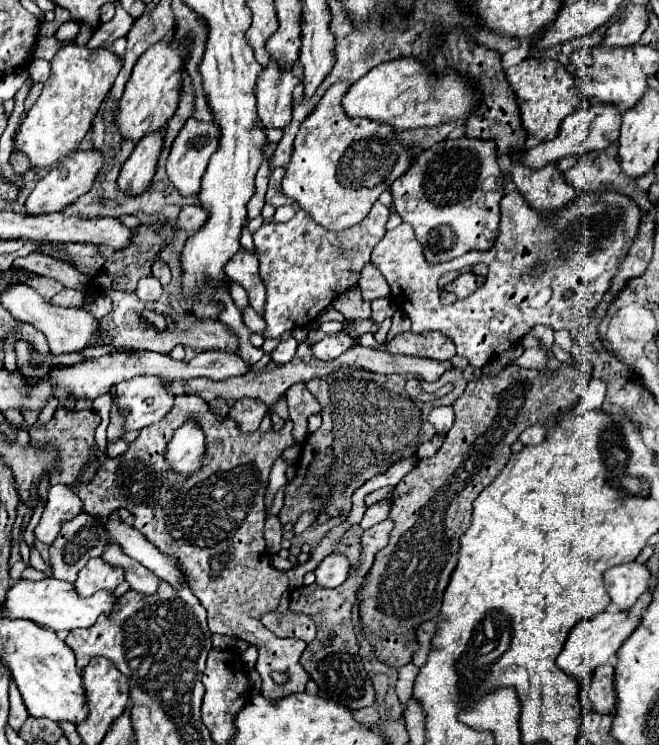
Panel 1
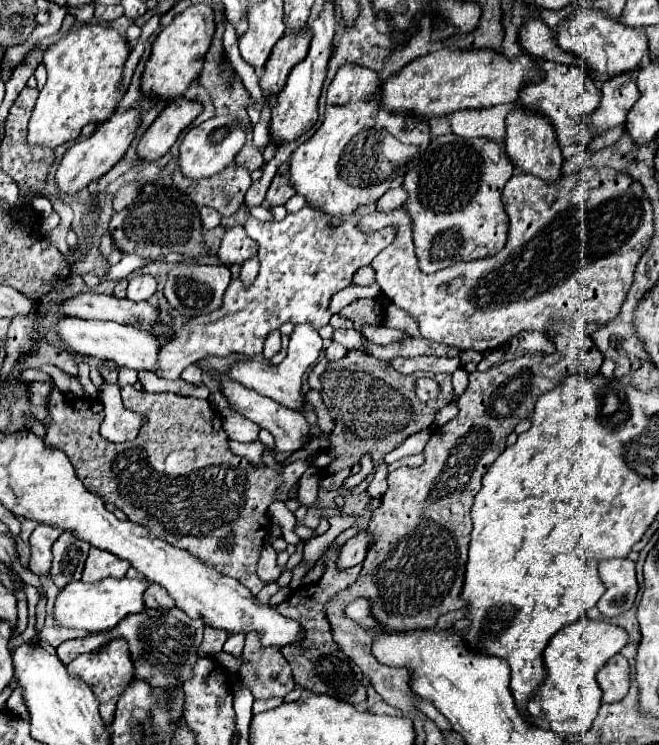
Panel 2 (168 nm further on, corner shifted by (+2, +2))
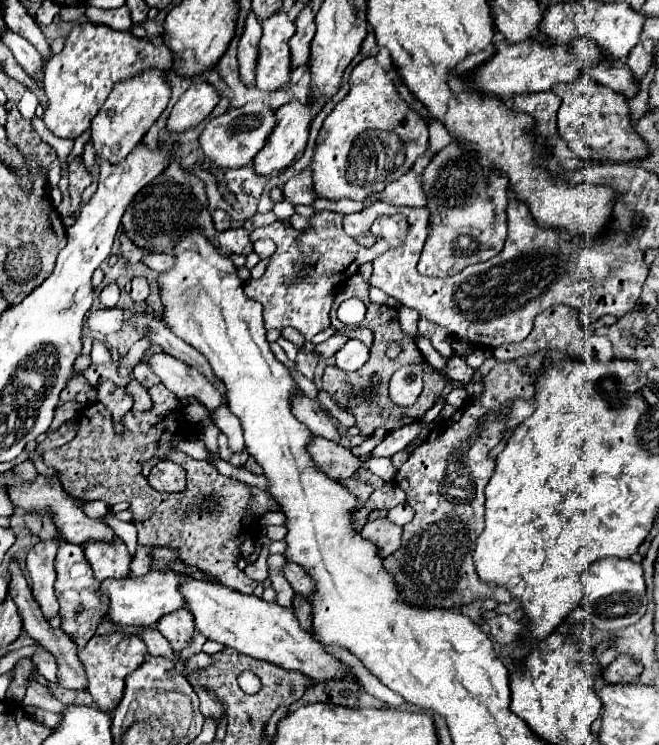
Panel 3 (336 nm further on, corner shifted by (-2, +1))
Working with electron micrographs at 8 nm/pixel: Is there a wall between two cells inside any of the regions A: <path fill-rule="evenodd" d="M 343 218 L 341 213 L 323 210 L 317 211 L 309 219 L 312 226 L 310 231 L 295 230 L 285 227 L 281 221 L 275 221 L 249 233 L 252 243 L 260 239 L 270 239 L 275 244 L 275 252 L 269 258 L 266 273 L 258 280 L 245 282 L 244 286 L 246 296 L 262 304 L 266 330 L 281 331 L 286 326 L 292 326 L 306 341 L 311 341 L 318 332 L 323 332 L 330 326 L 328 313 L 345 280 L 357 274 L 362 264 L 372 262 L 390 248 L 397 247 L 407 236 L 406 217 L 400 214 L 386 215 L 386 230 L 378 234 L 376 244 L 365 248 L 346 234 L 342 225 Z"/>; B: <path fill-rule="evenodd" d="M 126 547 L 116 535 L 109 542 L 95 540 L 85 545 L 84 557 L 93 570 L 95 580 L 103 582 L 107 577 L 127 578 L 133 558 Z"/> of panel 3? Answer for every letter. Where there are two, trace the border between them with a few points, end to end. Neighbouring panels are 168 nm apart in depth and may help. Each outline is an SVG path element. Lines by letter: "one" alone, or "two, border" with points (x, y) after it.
A: one
B: one

